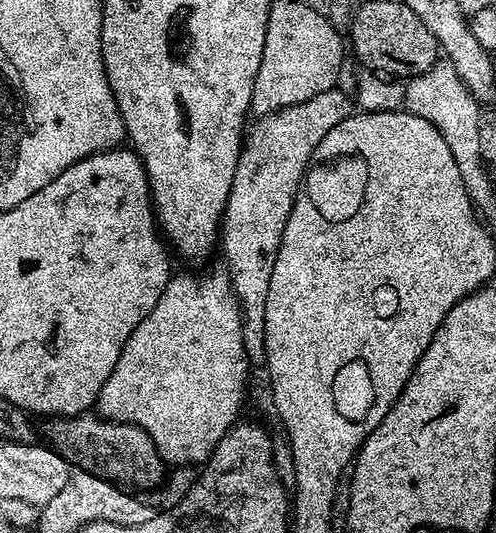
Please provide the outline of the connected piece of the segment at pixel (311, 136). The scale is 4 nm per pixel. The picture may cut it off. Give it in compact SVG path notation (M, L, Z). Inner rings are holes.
M336 88L334 90L326 90L321 92L321 96L313 96L313 100L305 100L301 104L296 106L290 106L285 110L279 110L276 114L268 114L262 117L259 127L255 131L248 133L245 138L245 145L239 152L239 163L235 169L235 175L233 176L233 184L231 185L231 191L227 196L227 207L225 209L225 217L221 222L221 234L223 230L223 254L227 257L227 263L225 263L226 269L231 275L231 287L235 289L235 299L239 302L239 309L243 312L243 352L248 359L264 357L263 345L265 344L265 300L269 300L269 276L273 276L273 264L277 260L277 252L279 251L279 245L281 244L281 236L285 232L285 224L287 223L287 217L289 212L293 208L295 203L295 193L299 190L299 183L303 181L303 175L307 173L309 165L309 159L312 152L317 148L317 144L321 144L321 140L325 136L325 132L329 132L329 128L333 128L337 124L341 124L341 120L345 120L352 113L353 104L346 96L342 94L342 89Z

